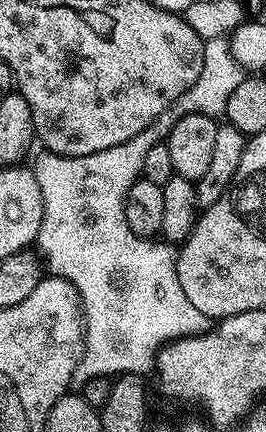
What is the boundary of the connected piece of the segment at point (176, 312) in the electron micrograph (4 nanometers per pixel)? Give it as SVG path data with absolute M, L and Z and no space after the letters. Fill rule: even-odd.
M224 38L206 39L205 48L203 49L203 69L199 73L199 78L196 79L195 85L191 85L191 89L187 89L187 93L183 93L176 99L171 106L163 109L163 113L159 113L159 117L155 117L155 121L151 121L151 125L147 125L147 129L143 129L143 133L135 133L135 137L131 137L127 141L123 141L113 148L103 149L101 152L93 152L87 156L75 156L73 158L65 158L62 155L55 155L50 153L42 153L34 163L31 163L31 170L35 181L39 181L39 193L43 193L43 221L41 228L35 240L36 246L44 255L49 267L54 276L66 279L71 285L75 285L75 289L81 298L81 305L83 308L83 318L85 320L85 356L79 361L79 365L75 365L75 373L73 374L72 386L80 389L84 387L87 381L91 381L91 377L99 377L100 375L108 375L116 377L122 375L139 375L142 377L148 376L148 371L152 372L155 367L155 360L157 352L167 343L173 342L175 339L188 339L192 335L204 335L206 331L210 330L211 321L203 313L199 313L199 309L195 309L195 305L191 305L191 300L188 299L187 293L183 293L183 285L179 285L179 277L177 276L177 257L174 248L164 241L154 241L149 237L142 237L135 234L127 225L125 220L125 198L131 189L131 185L136 179L141 178L141 170L143 169L143 156L147 153L147 149L151 149L151 145L156 143L165 143L169 138L171 129L175 125L175 121L179 121L188 115L211 115L214 117L224 116L227 109L227 101L231 97L231 93L235 93L235 89L241 84L243 78L243 68L237 64L235 59L231 57L229 52L229 44ZM117 271L121 274L121 291L117 291Z

